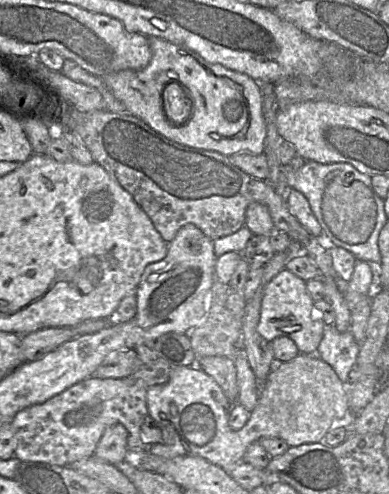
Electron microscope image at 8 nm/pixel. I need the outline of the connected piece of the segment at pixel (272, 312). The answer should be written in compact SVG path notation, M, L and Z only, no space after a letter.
M282 269L265 286L261 301L258 333L268 342L279 336L289 337L301 354L315 354L324 334L325 323L314 310L306 281L287 269Z

